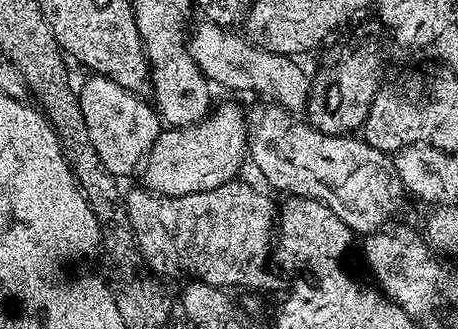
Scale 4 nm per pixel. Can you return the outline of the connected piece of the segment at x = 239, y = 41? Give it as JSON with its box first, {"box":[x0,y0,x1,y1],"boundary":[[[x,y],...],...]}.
{"box":[190,21,309,113],"boundary":[[[200,21],[196,32],[194,31],[195,27],[190,35],[190,50],[194,61],[200,72],[217,88],[220,86],[229,87],[232,91],[257,91],[270,99],[268,101],[291,113],[300,113],[304,106],[309,106],[308,75],[296,64],[299,62],[295,58],[270,53],[256,46],[243,34],[219,27],[216,23]]]}

